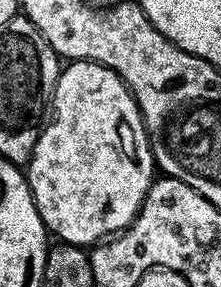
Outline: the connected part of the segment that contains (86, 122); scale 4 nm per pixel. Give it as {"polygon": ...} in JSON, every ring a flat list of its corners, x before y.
{"polygon":[[74,60,63,65,52,94,50,119,40,129,26,175,38,214,57,241,92,246,123,232,132,223,152,185,154,161,140,107,114,70,92,60]]}

